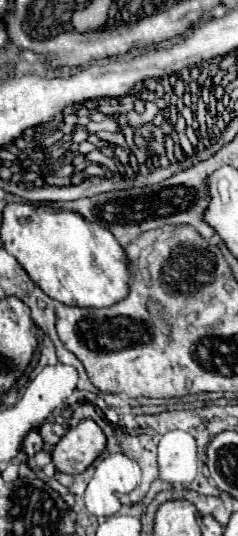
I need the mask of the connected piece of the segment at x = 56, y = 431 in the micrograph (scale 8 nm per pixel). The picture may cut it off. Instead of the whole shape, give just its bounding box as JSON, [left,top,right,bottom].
[39,422,65,444]

